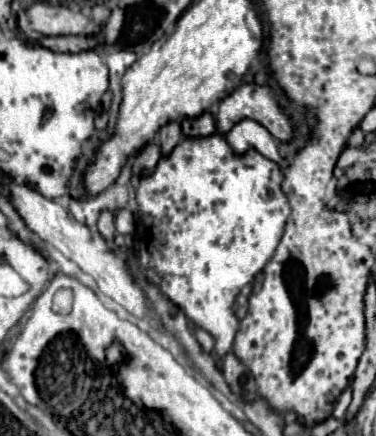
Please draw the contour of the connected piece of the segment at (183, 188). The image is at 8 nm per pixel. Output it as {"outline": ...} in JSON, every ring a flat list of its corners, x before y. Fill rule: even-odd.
{"outline":[[218,134,208,138,184,138,170,156,160,158,154,174,140,178,140,188,136,192,138,268,162,290,162,294,178,304,194,324,212,334,214,350,220,358,230,352,238,330,238,318,232,312,232,304,238,292,250,284,274,256,290,216,290,206,280,182,282,170,278,164,262,158,262,154,254,150,236,156]]}

